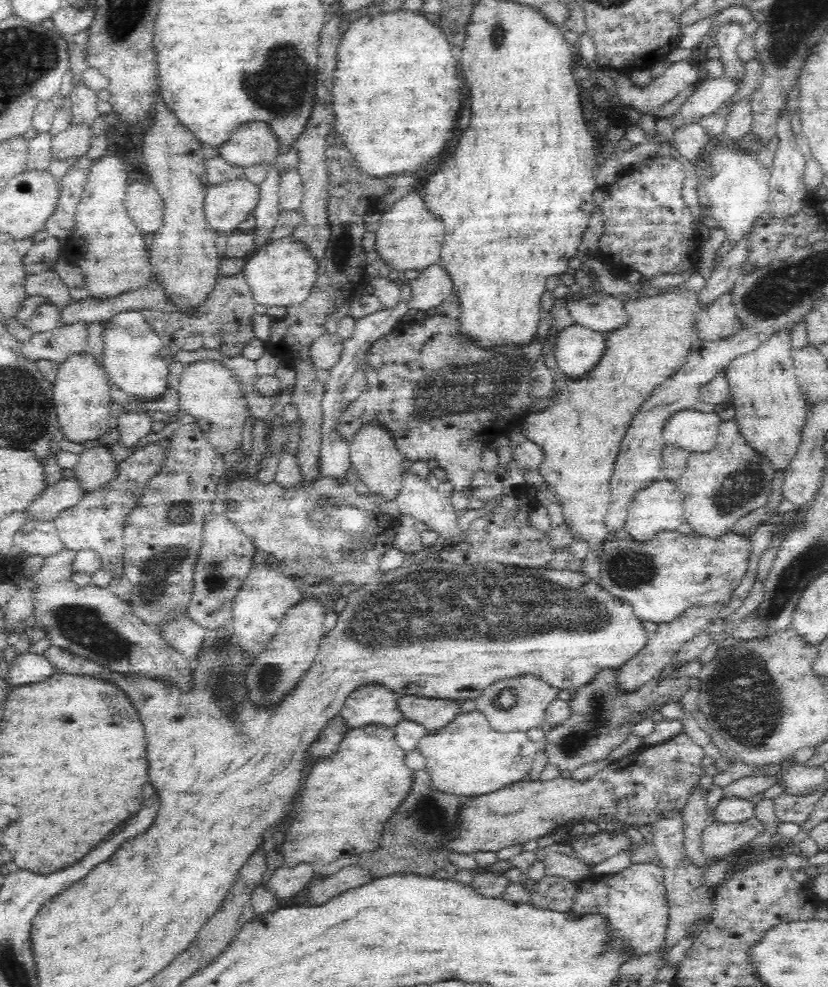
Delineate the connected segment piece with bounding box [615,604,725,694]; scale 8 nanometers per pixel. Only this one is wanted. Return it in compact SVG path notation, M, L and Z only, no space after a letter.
M720 604L720 606L690 608L680 614L676 620L658 625L653 637L648 638L646 646L634 658L631 658L616 670L615 687L617 691L621 692L621 694L630 694L630 692L636 692L636 690L642 688L646 682L659 679L662 672L666 672L669 669L673 656L682 648L682 645L692 640L696 634L707 630L711 620L718 616L724 606L724 604Z

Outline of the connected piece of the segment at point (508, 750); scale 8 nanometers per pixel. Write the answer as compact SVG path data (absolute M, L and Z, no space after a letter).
M476 710L458 714L447 726L429 732L417 742L417 749L424 755L425 769L438 790L474 797L525 780L539 745L526 732L496 732L484 714Z

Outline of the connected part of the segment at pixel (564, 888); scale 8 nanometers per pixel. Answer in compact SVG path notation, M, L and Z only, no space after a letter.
M546 875L535 882L529 903L541 910L566 912L576 891L577 882L564 877Z

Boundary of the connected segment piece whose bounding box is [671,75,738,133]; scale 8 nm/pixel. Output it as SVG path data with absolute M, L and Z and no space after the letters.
M702 76L694 93L676 109L671 116L672 132L678 128L700 122L702 118L716 112L722 104L726 104L738 89L733 80Z

